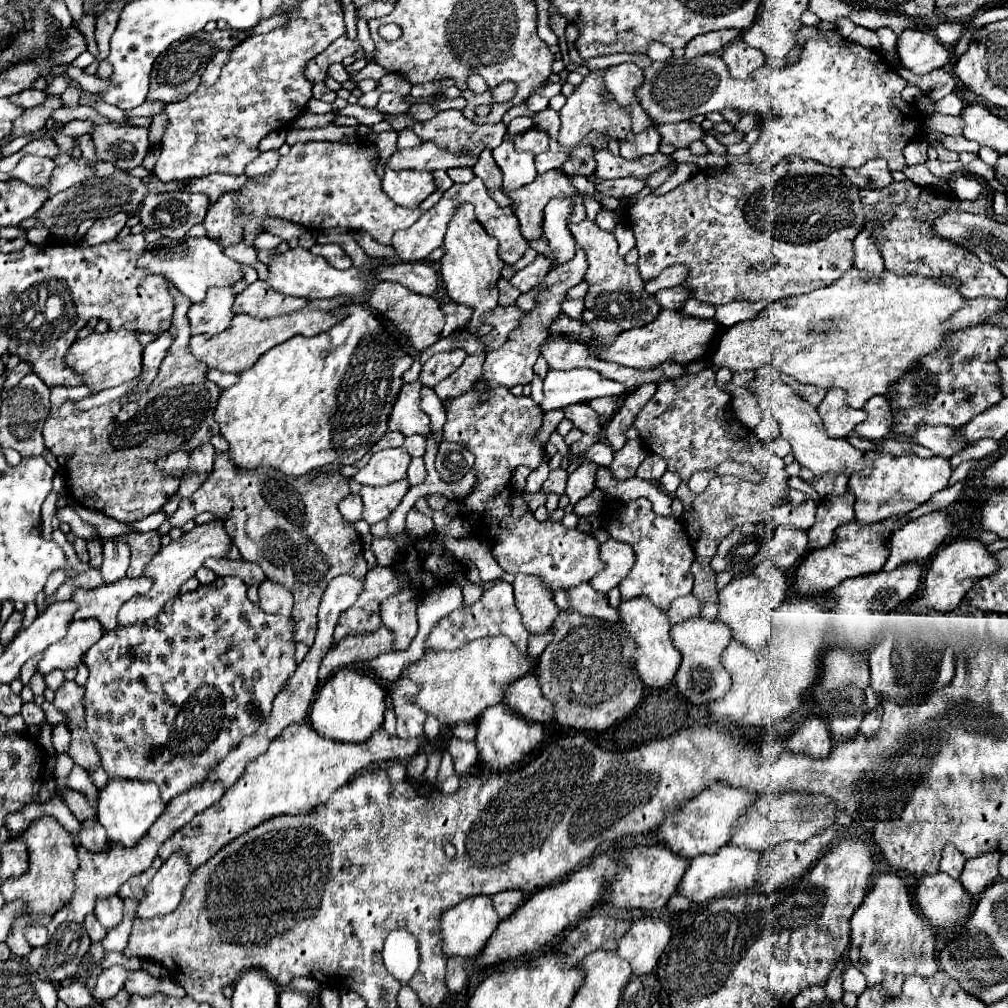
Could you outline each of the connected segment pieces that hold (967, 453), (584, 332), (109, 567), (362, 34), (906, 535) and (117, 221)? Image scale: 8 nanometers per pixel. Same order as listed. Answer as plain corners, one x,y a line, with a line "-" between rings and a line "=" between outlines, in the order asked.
991,439
977,441
977,443
973,443
971,447
963,449
961,453
953,455
953,457
949,459
949,461
951,461
951,467
955,469
959,463
963,463
963,461
969,461
969,459
981,459
981,457
985,457
985,455
989,455
989,453
997,451
997,447
999,447
999,441
991,441
=
559,313
555,317
555,321
549,327
549,333
579,333
585,339
593,339
593,333
591,333
591,329
589,329
587,323
571,319
565,313
=
105,541
103,545
103,565
101,565
101,575
103,575
103,583
115,583
119,579
125,577
125,571
129,567
129,549
123,543
113,543
113,541
=
363,21
363,27
359,27
359,43
361,43
361,47
365,49
365,59
371,63
371,61
373,61
373,51
375,51
375,47
373,47
373,40
370,37
369,27
365,21
=
939,511
923,515
895,529
889,539
889,559
883,565
885,571
893,571
907,561
927,559
951,531
951,523
=
119,212
111,217
98,219
91,225
91,233
95,233
95,237
89,239
89,235
85,235
85,239
81,241
81,245
95,245
95,243
103,243
111,241
117,237
120,231
125,227
129,216
125,212

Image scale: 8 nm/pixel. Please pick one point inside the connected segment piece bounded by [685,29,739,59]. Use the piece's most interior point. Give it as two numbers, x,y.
713,42

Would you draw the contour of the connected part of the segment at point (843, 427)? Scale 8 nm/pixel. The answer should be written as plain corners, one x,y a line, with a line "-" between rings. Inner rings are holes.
829,389
817,411
831,437
847,437
855,425
865,419
863,409
851,409
845,405
845,395
841,389

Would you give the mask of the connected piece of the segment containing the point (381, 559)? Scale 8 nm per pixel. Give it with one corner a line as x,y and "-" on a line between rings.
385,536
373,537
371,549
376,555
378,565
383,567
388,567
394,564
396,556
399,554
399,548
396,543

